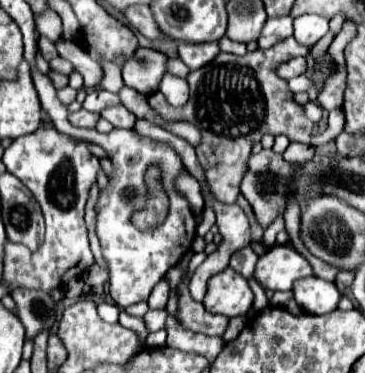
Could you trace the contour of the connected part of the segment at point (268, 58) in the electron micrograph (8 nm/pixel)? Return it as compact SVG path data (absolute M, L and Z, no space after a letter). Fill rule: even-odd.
M288 38L280 44L274 44L268 50L256 50L256 52L248 52L246 56L234 56L234 54L224 54L220 52L210 64L202 66L200 70L194 70L188 74L188 84L190 84L190 100L184 106L170 106L164 96L162 100L156 100L158 96L152 94L150 102L152 106L162 114L162 118L166 120L188 120L192 124L196 124L202 132L202 142L196 148L196 154L200 156L200 164L206 172L206 180L210 186L210 192L224 204L234 204L238 194L240 194L240 182L244 172L248 170L248 158L250 158L250 150L252 146L264 136L264 134L286 134L290 142L306 142L312 146L320 146L336 139L343 132L345 117L342 107L338 107L329 113L329 127L323 134L312 136L312 124L310 120L304 116L304 106L298 104L294 100L294 94L286 88L286 80L278 78L276 68L294 58L294 56L308 56L308 48L300 48L300 44L296 44L294 38Z

